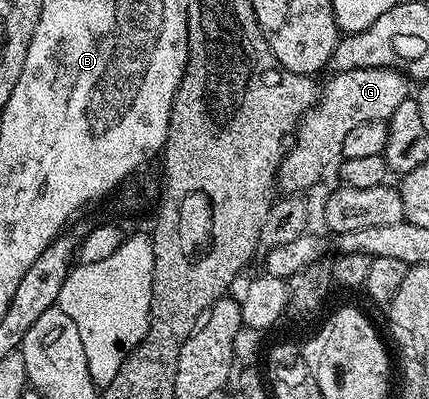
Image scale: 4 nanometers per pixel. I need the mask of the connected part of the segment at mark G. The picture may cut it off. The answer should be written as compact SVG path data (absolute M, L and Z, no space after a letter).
M355 68L338 70L323 82L323 89L311 109L297 123L295 137L277 167L276 185L282 191L297 196L309 190L321 178L321 173L342 157L341 145L351 128L359 121L387 120L403 100L410 97L410 79L400 70L391 68Z

